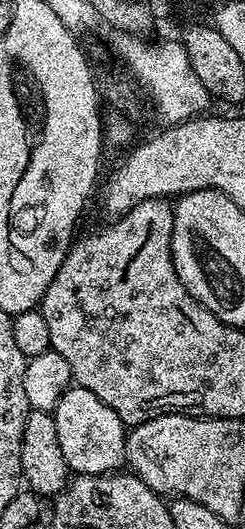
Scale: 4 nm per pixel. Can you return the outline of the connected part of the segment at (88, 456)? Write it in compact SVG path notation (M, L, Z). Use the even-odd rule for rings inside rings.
M70 386L60 397L55 405L52 415L56 422L56 434L60 434L60 450L64 450L64 462L68 462L71 473L79 476L104 476L119 471L121 464L127 463L126 438L128 435L127 425L119 418L92 390L84 390L77 386Z

